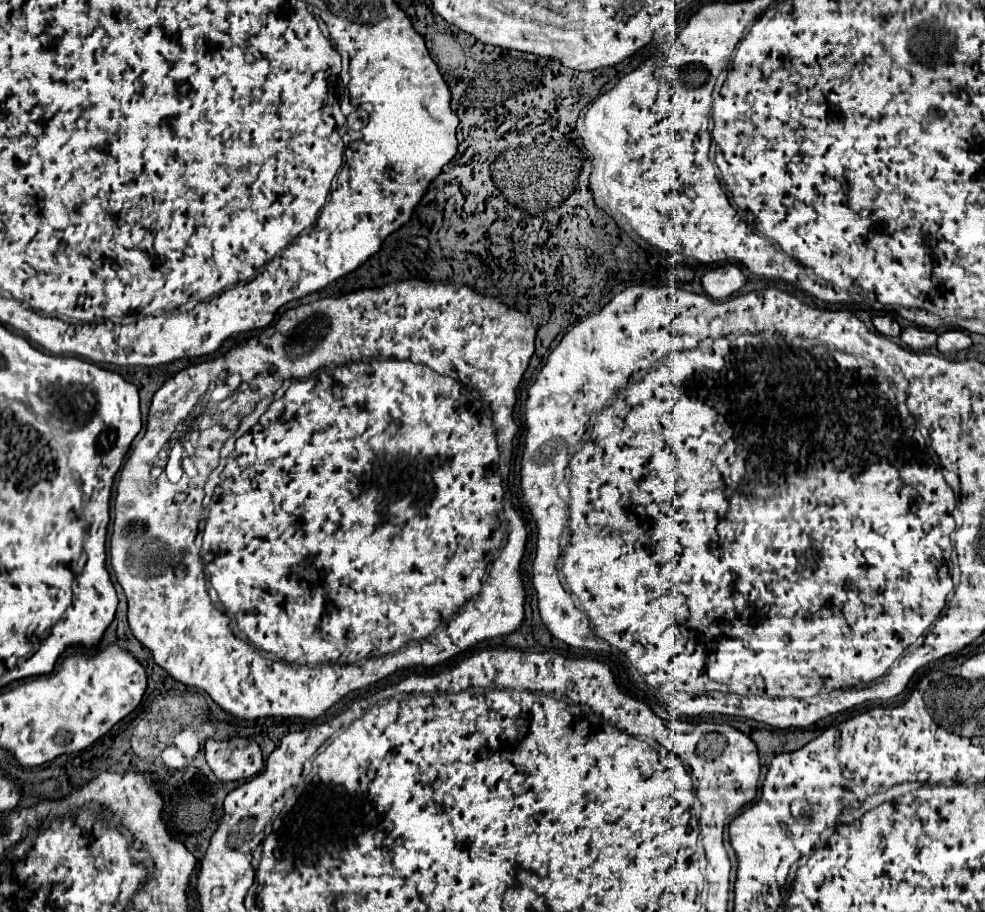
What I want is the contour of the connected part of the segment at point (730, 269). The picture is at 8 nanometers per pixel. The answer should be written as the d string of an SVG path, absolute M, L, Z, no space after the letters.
M730 262L718 264L714 270L708 270L702 276L702 288L714 300L726 300L736 290L740 290L744 282L746 282L746 276L742 274L742 270Z

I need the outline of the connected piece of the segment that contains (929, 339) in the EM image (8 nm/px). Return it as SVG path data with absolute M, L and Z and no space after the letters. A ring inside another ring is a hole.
M908 326L902 330L900 340L914 352L924 352L930 350L936 344L936 332L926 330L926 328L918 328L918 326Z

